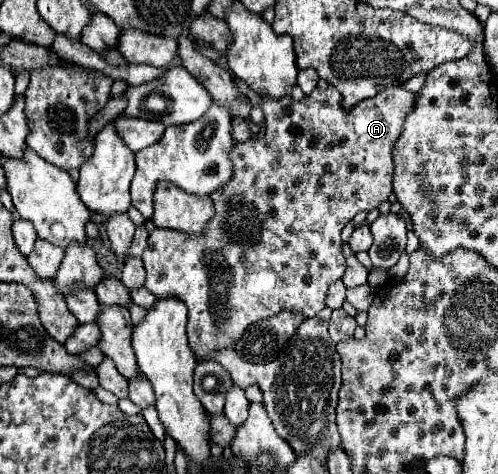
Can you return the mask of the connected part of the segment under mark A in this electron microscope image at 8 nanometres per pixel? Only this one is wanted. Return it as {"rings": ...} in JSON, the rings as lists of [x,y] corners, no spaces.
{"rings":[[[393,85],[381,93],[377,93],[375,97],[369,97],[357,105],[353,105],[351,109],[345,109],[341,103],[341,93],[333,87],[329,87],[327,91],[319,91],[313,89],[311,95],[303,97],[301,101],[293,101],[291,97],[283,97],[283,99],[269,99],[263,97],[261,99],[261,109],[265,113],[267,119],[267,131],[263,139],[253,139],[247,143],[237,143],[231,151],[231,159],[233,159],[233,179],[225,185],[223,191],[217,191],[211,195],[213,205],[215,205],[215,217],[211,219],[209,227],[205,233],[201,235],[189,235],[189,233],[179,233],[179,231],[171,231],[171,229],[155,229],[149,239],[147,239],[147,247],[141,255],[141,261],[145,265],[145,287],[157,297],[157,299],[167,299],[167,297],[177,297],[181,299],[187,309],[189,309],[189,323],[187,323],[187,335],[189,335],[189,345],[191,351],[195,353],[195,357],[199,361],[209,359],[211,353],[219,351],[219,349],[227,349],[227,347],[235,347],[235,343],[241,339],[243,331],[259,321],[259,319],[267,319],[277,315],[279,311],[293,311],[293,313],[301,313],[303,317],[315,317],[323,307],[325,307],[325,295],[327,295],[327,287],[341,279],[345,273],[345,255],[341,251],[341,229],[347,225],[347,221],[351,221],[359,211],[371,211],[377,209],[383,201],[387,201],[389,193],[391,193],[391,177],[393,177],[393,145],[397,141],[397,137],[401,135],[401,127],[405,121],[405,115],[413,111],[413,103],[415,103],[415,95],[399,85]]]}

